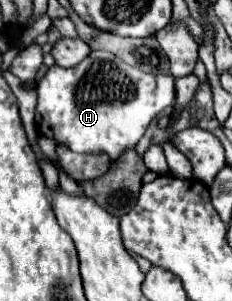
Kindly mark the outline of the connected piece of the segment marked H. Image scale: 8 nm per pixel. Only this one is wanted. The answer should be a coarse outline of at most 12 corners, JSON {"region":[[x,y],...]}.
{"region":[[96,50],[38,82],[36,130],[110,164],[176,100]]}

